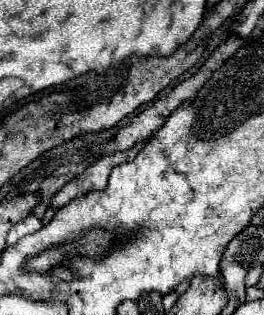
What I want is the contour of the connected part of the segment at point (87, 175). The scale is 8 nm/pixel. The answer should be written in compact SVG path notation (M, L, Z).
M142 142L136 144L132 150L126 150L124 154L114 154L114 156L108 156L108 158L100 158L96 160L94 164L90 164L84 174L76 176L74 180L70 180L60 192L56 192L50 200L50 206L54 210L70 204L74 198L80 198L92 190L104 190L106 188L106 182L108 182L108 174L110 170L116 166L116 164L122 164L122 162L128 162L136 156L136 152L142 148Z

